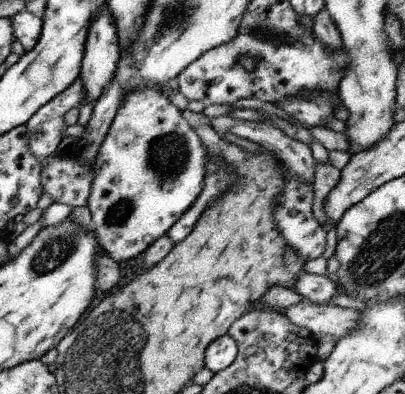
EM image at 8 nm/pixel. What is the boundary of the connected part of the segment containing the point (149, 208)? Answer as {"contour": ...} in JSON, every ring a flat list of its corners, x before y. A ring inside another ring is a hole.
{"contour":[[146,86,128,92,110,125,108,134,96,154,94,178,87,207,91,212,90,229,96,236,102,253,114,262,134,258,172,228,172,225,196,202,204,188,208,151,188,121,162,92,160,86]]}

